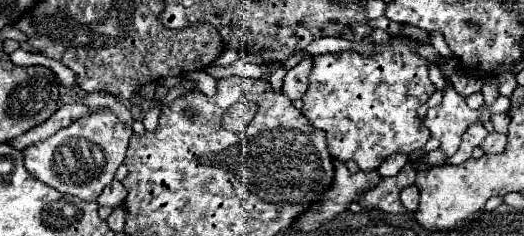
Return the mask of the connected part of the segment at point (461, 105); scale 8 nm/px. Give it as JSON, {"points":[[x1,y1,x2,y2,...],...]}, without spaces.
{"points":[[449,81,442,102,434,108,428,108,424,126,430,130,430,136,440,142,440,150,450,158,456,154,462,134,478,120,478,116,480,110,470,110]]}

